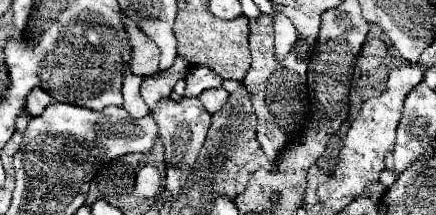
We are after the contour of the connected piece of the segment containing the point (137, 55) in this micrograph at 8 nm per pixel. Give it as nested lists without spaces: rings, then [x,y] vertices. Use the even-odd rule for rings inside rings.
[[[123,17],[123,25],[131,43],[131,73],[141,77],[149,77],[157,73],[159,71],[157,45],[149,37],[145,37],[129,17]]]

